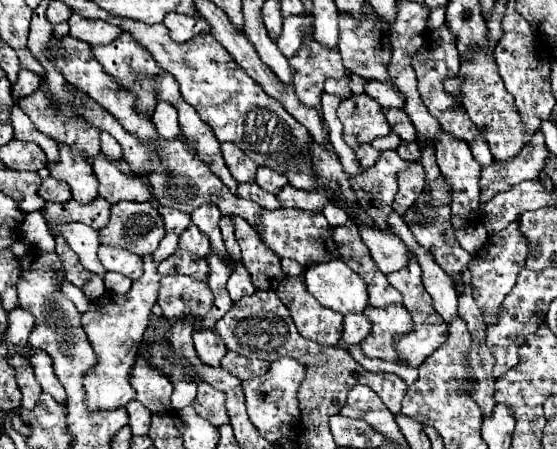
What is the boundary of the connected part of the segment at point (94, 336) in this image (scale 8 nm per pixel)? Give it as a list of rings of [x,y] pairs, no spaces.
[[[160,206],[158,212],[164,220],[166,234],[160,240],[160,246],[156,248],[156,252],[144,256],[144,274],[132,282],[132,288],[128,294],[108,294],[108,300],[104,300],[104,296],[100,296],[100,300],[90,302],[90,310],[86,314],[82,314],[84,330],[88,334],[90,344],[94,346],[94,354],[98,358],[96,366],[84,374],[84,384],[82,384],[82,390],[86,394],[84,404],[90,412],[116,410],[116,408],[126,406],[130,400],[136,400],[136,392],[130,386],[128,372],[136,360],[138,348],[142,344],[142,338],[144,338],[144,332],[148,326],[152,306],[156,304],[156,298],[158,298],[158,282],[160,282],[158,264],[162,260],[166,260],[172,252],[178,250],[178,238],[184,232],[184,228],[188,228],[188,224],[190,224],[190,216],[184,212],[176,212],[176,210],[164,208],[164,206]]]

